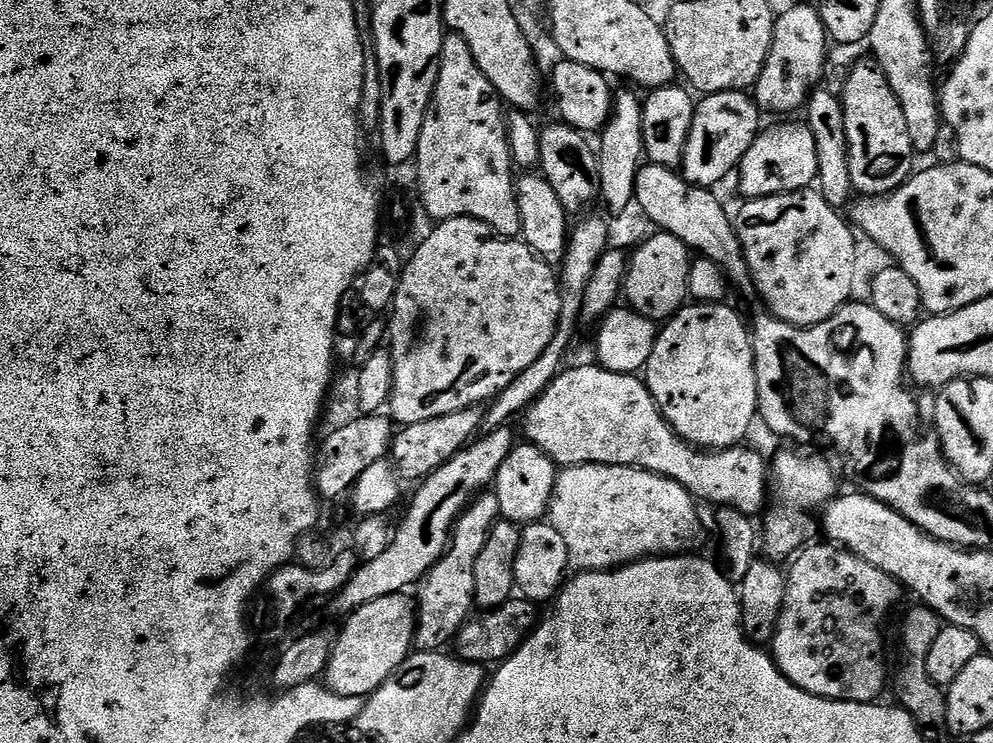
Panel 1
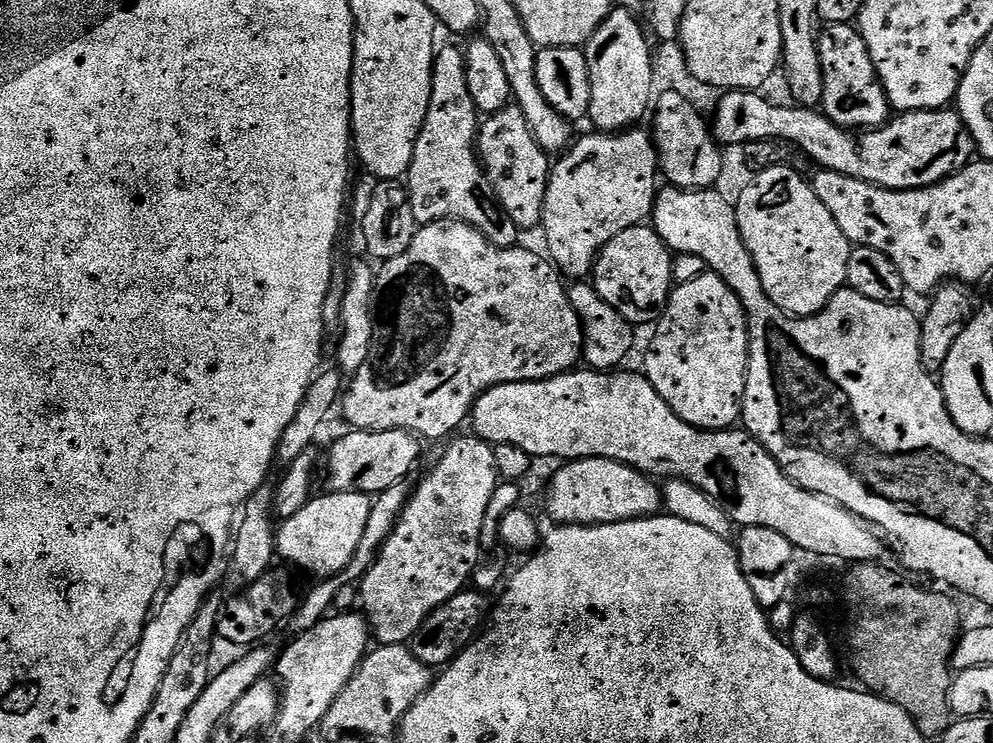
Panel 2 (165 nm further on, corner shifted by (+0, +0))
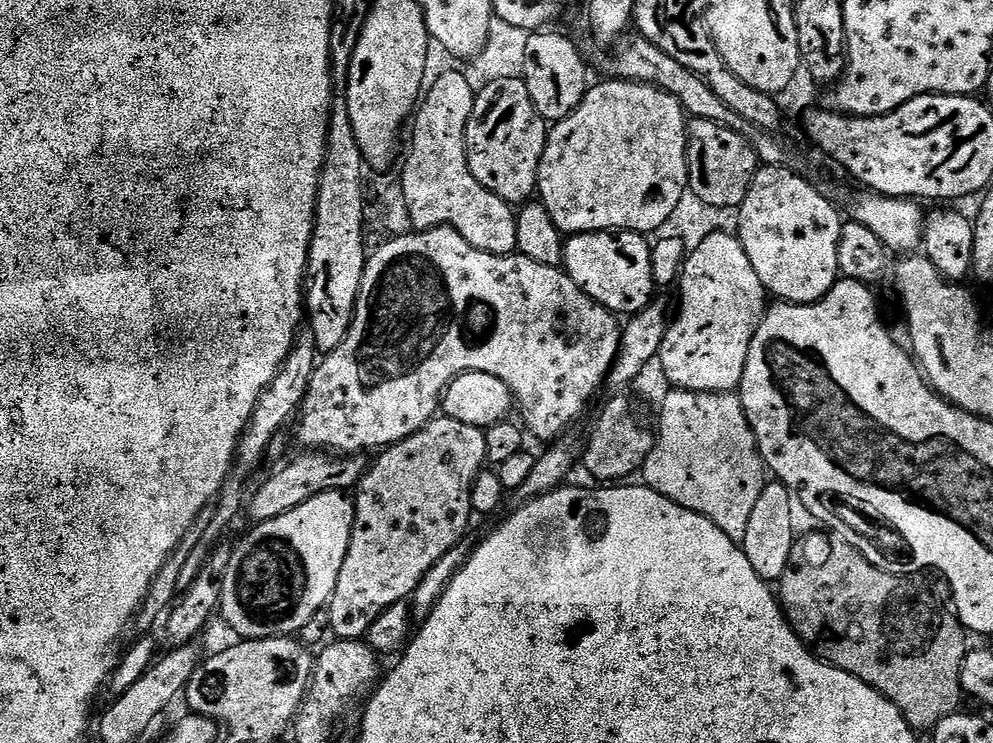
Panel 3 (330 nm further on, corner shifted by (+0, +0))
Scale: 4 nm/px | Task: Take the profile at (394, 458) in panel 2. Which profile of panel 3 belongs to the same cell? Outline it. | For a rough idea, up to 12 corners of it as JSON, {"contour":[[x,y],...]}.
{"contour":[[304,450],[246,504],[261,524],[323,492],[355,489],[360,454]]}

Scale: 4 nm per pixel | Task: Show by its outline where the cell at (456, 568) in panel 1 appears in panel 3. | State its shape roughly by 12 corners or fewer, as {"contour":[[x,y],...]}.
{"contour":[[437,415],[354,489],[327,627],[360,640],[474,516],[485,429]]}

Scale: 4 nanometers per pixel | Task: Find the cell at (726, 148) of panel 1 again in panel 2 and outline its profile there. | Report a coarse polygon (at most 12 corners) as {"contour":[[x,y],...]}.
{"contour":[[725,91],[724,146],[777,136],[821,169],[899,192],[965,168],[955,110],[853,135],[823,111]]}

